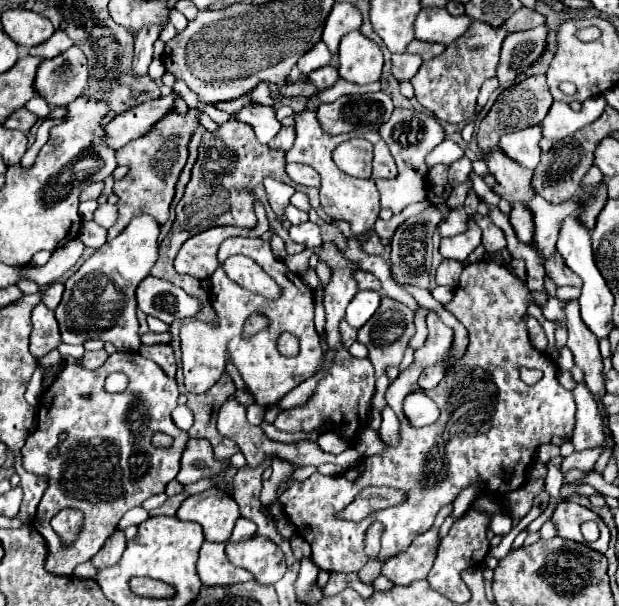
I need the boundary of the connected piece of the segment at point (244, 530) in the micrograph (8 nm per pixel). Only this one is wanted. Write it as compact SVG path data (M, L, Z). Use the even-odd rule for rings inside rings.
M240 518L236 522L236 528L232 532L232 538L230 542L238 542L238 540L246 540L246 538L252 538L256 534L256 524L252 520L246 520L246 518Z

